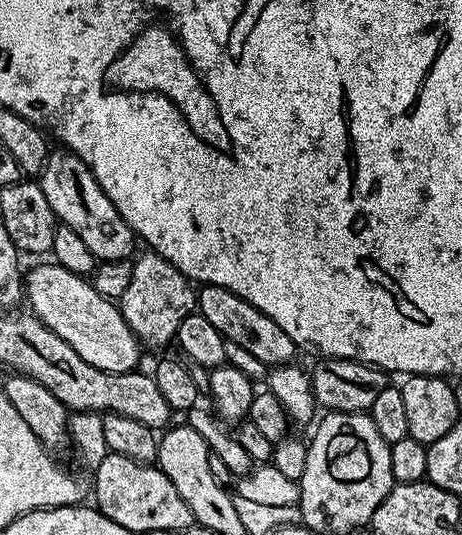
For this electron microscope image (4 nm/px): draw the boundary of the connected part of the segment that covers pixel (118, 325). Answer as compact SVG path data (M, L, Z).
M46 261L43 266L34 266L28 270L24 278L24 298L27 303L30 301L29 309L32 313L44 325L52 328L52 332L56 332L60 340L72 344L72 348L76 348L76 352L80 352L80 356L84 356L88 364L104 372L128 372L135 369L139 365L140 343L137 336L128 328L121 309L111 299L100 296L100 292L96 292L93 281L87 280L81 274L68 272L68 268L59 266L53 261Z

